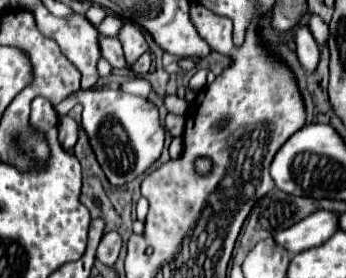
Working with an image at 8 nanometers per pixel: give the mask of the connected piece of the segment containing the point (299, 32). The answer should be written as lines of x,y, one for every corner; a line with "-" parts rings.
299,26
295,30
295,42
297,42
297,56
299,62
307,72
313,72
317,62
319,62
319,44
315,42
309,26

